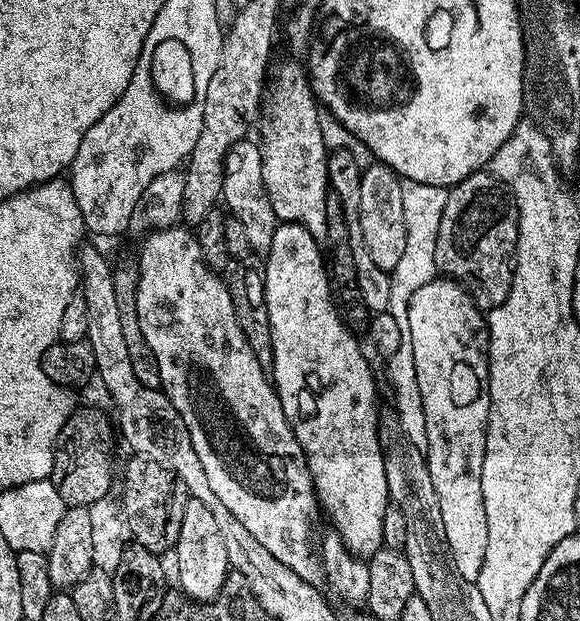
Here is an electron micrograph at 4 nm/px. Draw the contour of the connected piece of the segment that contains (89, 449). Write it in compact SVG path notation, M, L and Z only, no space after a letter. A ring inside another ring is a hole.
M96 405L79 407L63 420L62 433L56 435L50 480L57 487L65 508L78 506L85 509L109 498L108 490L112 487L112 419Z

